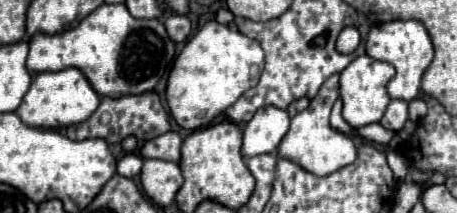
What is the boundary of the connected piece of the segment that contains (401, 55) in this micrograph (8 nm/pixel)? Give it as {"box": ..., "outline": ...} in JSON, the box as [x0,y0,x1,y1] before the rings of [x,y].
{"box":[367,21,433,101],"outline":[[[389,21],[381,25],[373,25],[367,37],[367,55],[373,59],[387,61],[395,67],[397,75],[387,85],[391,99],[413,101],[421,89],[421,77],[433,61],[433,43],[423,23],[419,21]]]}

